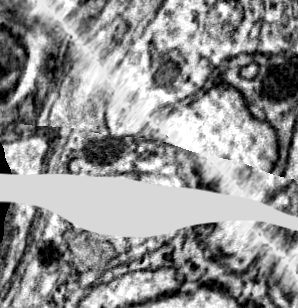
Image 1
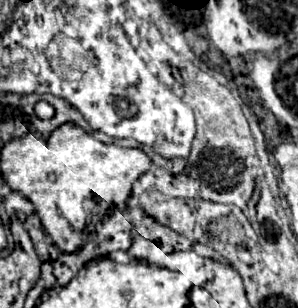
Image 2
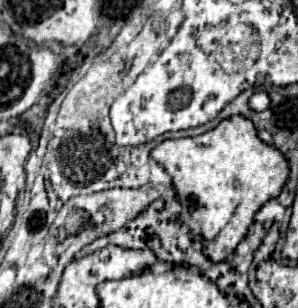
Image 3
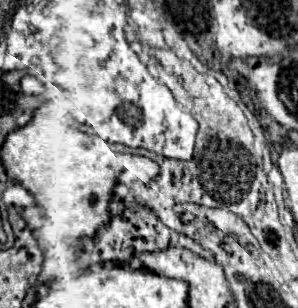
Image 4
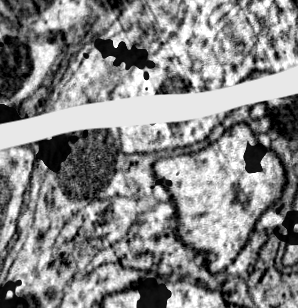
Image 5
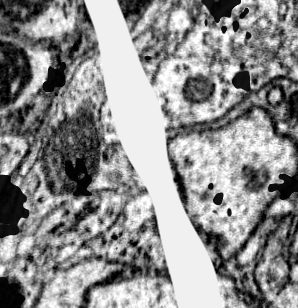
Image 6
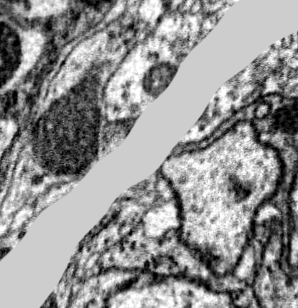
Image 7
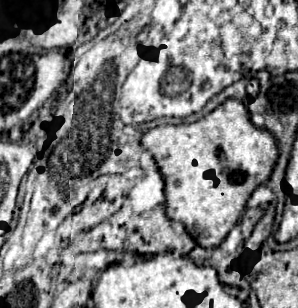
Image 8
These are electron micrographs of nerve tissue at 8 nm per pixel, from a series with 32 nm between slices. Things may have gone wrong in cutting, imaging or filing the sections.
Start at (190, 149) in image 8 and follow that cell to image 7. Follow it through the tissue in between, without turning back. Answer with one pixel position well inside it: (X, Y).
(221, 188)

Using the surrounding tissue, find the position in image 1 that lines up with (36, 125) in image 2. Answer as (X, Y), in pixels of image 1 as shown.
(255, 86)

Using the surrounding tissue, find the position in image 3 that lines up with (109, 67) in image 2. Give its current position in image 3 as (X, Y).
(196, 59)

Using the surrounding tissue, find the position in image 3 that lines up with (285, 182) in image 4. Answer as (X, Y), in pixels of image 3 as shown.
(23, 166)

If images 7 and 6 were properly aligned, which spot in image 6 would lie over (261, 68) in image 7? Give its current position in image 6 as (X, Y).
(263, 48)

